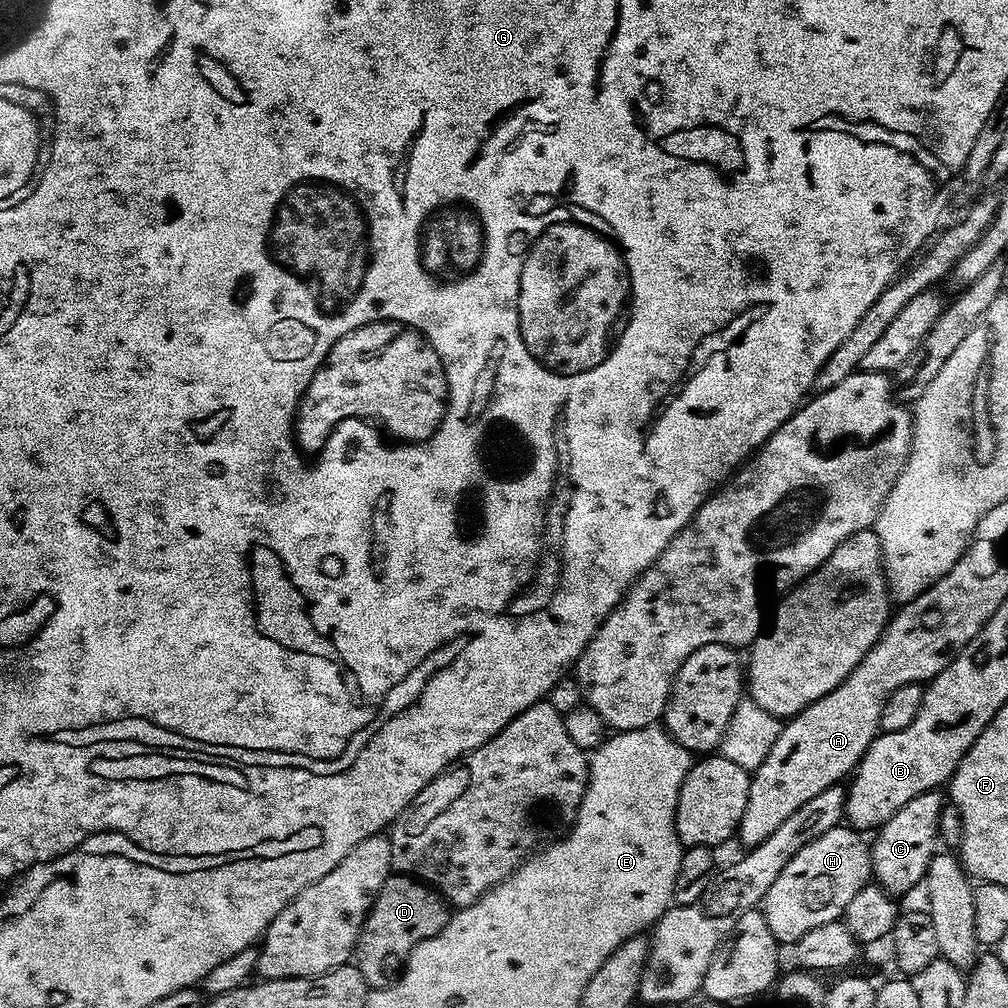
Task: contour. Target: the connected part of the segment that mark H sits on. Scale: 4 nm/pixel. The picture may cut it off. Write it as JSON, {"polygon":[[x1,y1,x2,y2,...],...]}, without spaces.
{"polygon":[[851,826,826,830,826,834,814,838,814,842,802,846,802,850,786,862,782,874,774,878,774,886,770,886,764,895,762,911,766,926,770,926,781,945,791,946,806,934,806,930,841,919,850,898,869,883,872,853,869,841,860,836,863,835]]}

